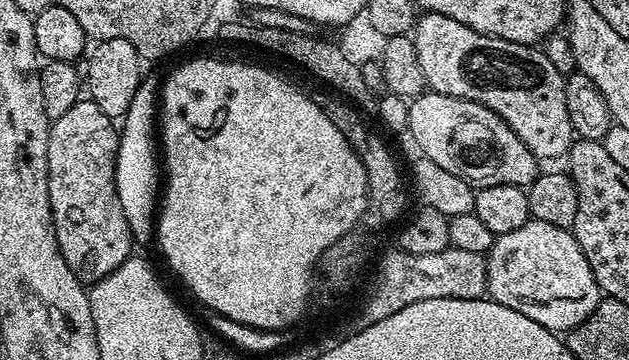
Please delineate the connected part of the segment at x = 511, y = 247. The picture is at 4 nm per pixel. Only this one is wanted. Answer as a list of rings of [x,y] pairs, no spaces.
[[[531,219],[526,225],[519,227],[519,231],[496,234],[493,246],[485,257],[485,266],[488,300],[503,307],[511,307],[511,311],[519,311],[519,315],[527,315],[527,319],[535,319],[535,323],[558,335],[568,334],[570,329],[586,321],[603,299],[595,275],[572,232],[563,227],[555,227],[551,223]]]

